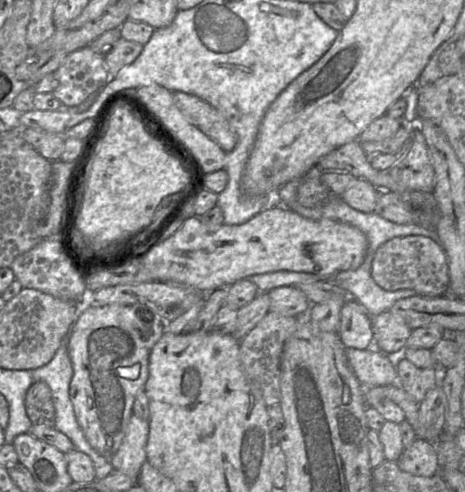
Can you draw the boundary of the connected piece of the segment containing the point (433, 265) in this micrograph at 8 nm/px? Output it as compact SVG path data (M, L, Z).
M422 235L395 237L382 244L374 254L371 276L386 291L411 289L427 297L446 296L449 292L446 252L435 240Z

